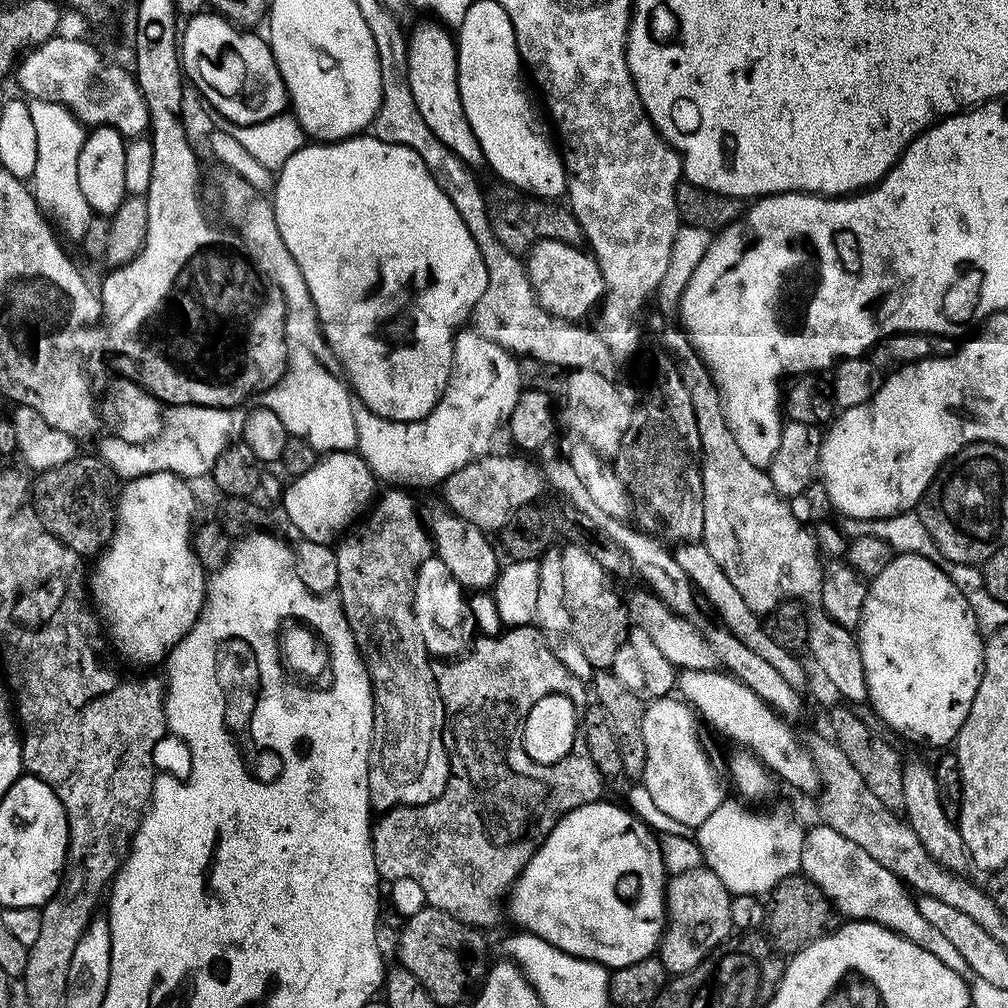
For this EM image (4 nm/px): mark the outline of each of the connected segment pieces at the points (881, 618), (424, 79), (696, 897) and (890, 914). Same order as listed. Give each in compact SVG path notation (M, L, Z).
M909 552L893 555L890 564L870 580L858 625L858 643L868 687L866 700L872 703L877 718L890 731L916 744L944 748L947 744L949 747L960 733L980 685L985 641L972 607L958 586L954 586L947 571L939 568L936 562L927 556L915 556Z
M439 22L431 23L418 25L407 37L408 77L410 94L414 94L414 106L418 106L418 114L422 114L422 122L426 122L430 130L434 130L434 134L447 148L469 167L481 167L484 164L484 155L464 113L460 87L456 81L458 66L453 33L451 36L448 33L451 31Z
M707 866L691 868L685 872L675 873L666 884L666 923L664 934L660 938L658 959L672 976L680 976L697 968L712 951L729 939L734 928L734 900L728 887Z
M820 822L817 825L817 828L809 827L804 833L800 872L822 890L839 915L841 912L849 921L863 922L868 926L877 924L897 932L902 938L914 942L914 946L922 946L926 954L934 954L942 966L950 966L950 970L959 976L972 976L966 958L962 958L948 939L939 930L934 930L926 918L922 918L922 910L918 910L913 893L903 880L886 870L886 866L878 866L878 862L874 862L874 858L870 858L862 846L850 842L850 838L842 838L842 834L838 834L838 830L829 824Z

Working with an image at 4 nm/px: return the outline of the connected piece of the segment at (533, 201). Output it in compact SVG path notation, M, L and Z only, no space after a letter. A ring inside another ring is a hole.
M511 186L488 188L486 201L490 226L494 230L494 238L506 246L514 255L523 257L525 253L542 239L556 239L558 242L579 245L584 240L584 232L571 207L559 208L559 203L548 198L541 198Z

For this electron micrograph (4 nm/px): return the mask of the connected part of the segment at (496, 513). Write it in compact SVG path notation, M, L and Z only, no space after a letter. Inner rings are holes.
M485 454L462 466L454 474L450 474L442 481L444 488L444 500L447 511L455 512L464 520L469 520L474 526L483 528L485 533L496 534L506 526L506 522L518 511L523 504L531 504L538 500L540 491L545 491L546 477L541 465L531 464L520 456L492 456Z

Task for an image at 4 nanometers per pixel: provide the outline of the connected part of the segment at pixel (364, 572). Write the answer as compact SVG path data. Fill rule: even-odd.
M396 491L400 492L388 492L381 500L379 497L371 511L334 548L338 562L338 599L348 617L348 623L352 625L352 631L362 641L368 681L372 683L368 803L375 811L377 808L377 813L380 814L387 812L389 808L403 808L405 804L425 804L427 800L438 798L442 790L446 790L448 781L448 752L444 749L446 716L436 695L436 685L432 678L434 664L433 661L428 661L430 653L426 632L414 607L414 577L425 559L423 556L427 552L429 555L430 536L425 525L424 528L420 525L420 520L416 517L416 504L404 493L407 491Z

